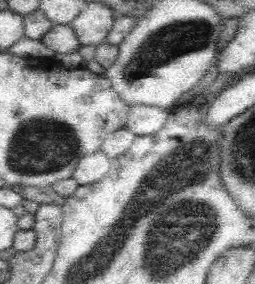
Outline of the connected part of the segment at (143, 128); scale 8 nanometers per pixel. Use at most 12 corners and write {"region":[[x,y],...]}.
{"region":[[130,107],[126,128],[136,136],[154,135],[170,110]]}

